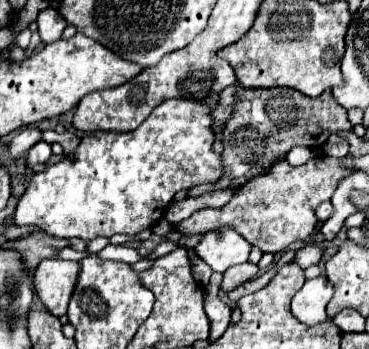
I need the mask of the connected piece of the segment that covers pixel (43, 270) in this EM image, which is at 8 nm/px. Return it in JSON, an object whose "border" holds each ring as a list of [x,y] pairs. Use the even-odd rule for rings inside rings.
{"border":[[[42,259],[34,271],[34,291],[46,309],[60,317],[68,309],[80,263],[62,259]]]}

